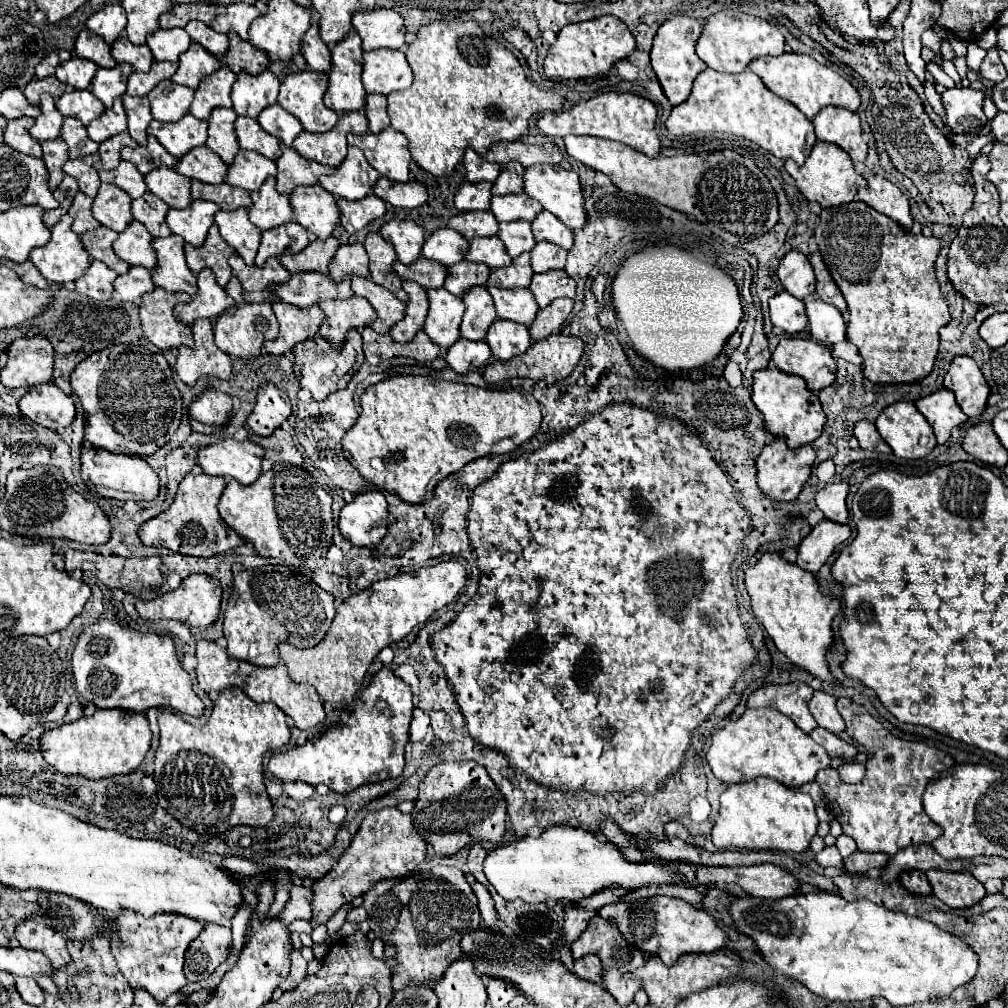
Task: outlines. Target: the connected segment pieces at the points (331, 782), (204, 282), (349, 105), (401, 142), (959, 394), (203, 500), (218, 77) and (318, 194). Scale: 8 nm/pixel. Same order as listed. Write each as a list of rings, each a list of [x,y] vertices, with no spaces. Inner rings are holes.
[[[380,669],[372,683],[360,693],[356,711],[344,725],[330,727],[320,739],[308,741],[302,747],[278,751],[270,757],[268,769],[280,781],[304,781],[310,785],[324,783],[336,793],[350,793],[366,783],[382,783],[396,779],[404,769],[404,747],[408,743],[408,729],[412,721],[412,691],[392,673],[392,669]]]
[[[202,269],[198,273],[198,291],[190,303],[176,305],[176,321],[192,325],[196,319],[218,319],[224,311],[236,307],[236,301],[216,285],[212,271]]]
[[[350,31],[332,49],[332,69],[330,69],[330,87],[324,95],[328,109],[338,115],[362,111],[366,103],[366,91],[362,87],[362,39],[356,31]]]
[[[386,127],[384,133],[366,133],[366,135],[348,135],[348,145],[354,145],[364,151],[368,163],[386,179],[404,183],[410,175],[410,151],[408,139],[392,129]]]
[[[956,357],[944,377],[944,387],[956,395],[956,403],[968,417],[984,413],[990,387],[974,359]]]
[[[188,473],[176,491],[176,499],[170,505],[168,511],[160,513],[158,517],[146,521],[138,535],[144,545],[154,547],[166,547],[174,553],[182,555],[194,555],[194,557],[212,557],[226,553],[228,549],[234,549],[242,543],[240,535],[232,531],[218,515],[218,499],[226,487],[226,481],[220,477],[208,477],[204,473]]]
[[[222,65],[216,73],[204,77],[196,89],[190,113],[194,117],[208,121],[212,109],[232,107],[230,91],[232,91],[234,81],[236,81],[236,73],[232,73],[230,67],[226,67],[226,65]]]
[[[320,185],[298,187],[290,195],[296,223],[310,231],[318,239],[328,239],[340,221],[340,209],[336,199],[328,195]]]

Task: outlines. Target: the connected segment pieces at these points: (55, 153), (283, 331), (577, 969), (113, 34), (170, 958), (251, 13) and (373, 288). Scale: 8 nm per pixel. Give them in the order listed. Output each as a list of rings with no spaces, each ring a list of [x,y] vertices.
[[[52,139],[48,143],[42,143],[42,151],[44,151],[44,163],[50,173],[48,185],[54,191],[60,185],[60,181],[64,179],[62,165],[68,161],[68,145],[64,139]]]
[[[276,299],[272,303],[272,309],[276,313],[276,319],[280,323],[280,333],[274,343],[264,343],[264,349],[272,355],[288,355],[292,353],[294,345],[314,339],[318,335],[318,329],[326,321],[326,315],[320,307],[310,307],[308,311],[296,311],[296,307],[290,307],[288,303]]]
[[[586,955],[584,959],[574,961],[574,973],[584,979],[584,981],[592,981],[602,985],[602,975],[604,975],[604,967],[600,963],[600,959],[596,959],[596,955]]]
[[[106,5],[86,21],[86,27],[112,45],[126,29],[126,11],[122,5]]]
[[[122,909],[116,921],[120,923],[120,935],[110,939],[112,953],[116,957],[118,969],[124,973],[132,987],[148,991],[158,1003],[162,1003],[166,997],[188,983],[182,971],[184,953],[192,939],[196,939],[196,935],[204,929],[202,923],[184,919],[182,915],[154,915],[144,919],[140,913],[128,909]]]
[[[234,3],[234,5],[228,5],[226,9],[228,9],[226,15],[220,15],[214,19],[212,29],[218,33],[236,31],[242,41],[248,41],[250,25],[256,17],[260,17],[260,11],[254,5],[246,5],[246,3]]]
[[[352,279],[352,291],[354,295],[368,299],[368,303],[374,307],[378,319],[372,323],[372,329],[376,333],[388,333],[398,321],[404,319],[406,305],[398,301],[394,293],[388,293],[384,287],[372,283],[372,279]]]

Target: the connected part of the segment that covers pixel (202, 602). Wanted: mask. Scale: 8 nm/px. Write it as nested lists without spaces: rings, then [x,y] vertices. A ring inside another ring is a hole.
[[[190,575],[188,579],[182,581],[182,585],[176,591],[168,591],[162,597],[156,597],[152,601],[138,601],[136,611],[146,621],[174,619],[174,621],[188,623],[198,629],[206,629],[218,619],[220,601],[222,601],[222,587],[218,579],[212,579],[210,575]]]

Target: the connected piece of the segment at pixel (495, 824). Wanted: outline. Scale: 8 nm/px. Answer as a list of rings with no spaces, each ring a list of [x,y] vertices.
[[[438,763],[420,783],[420,797],[412,809],[412,821],[436,853],[454,855],[472,841],[484,839],[498,843],[506,827],[506,803],[490,775],[478,763]]]

